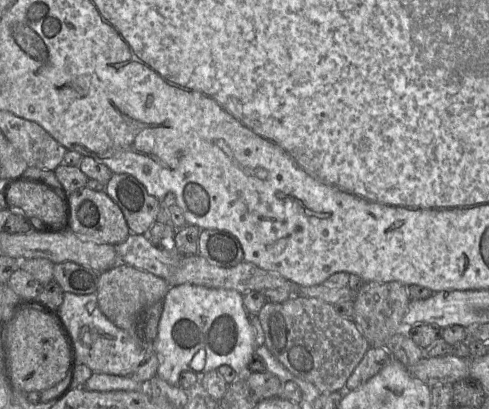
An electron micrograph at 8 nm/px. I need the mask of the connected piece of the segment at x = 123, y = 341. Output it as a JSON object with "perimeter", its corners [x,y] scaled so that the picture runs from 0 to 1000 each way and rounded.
{"perimeter":[[[131,714],[129,738],[119,760],[147,819],[160,885],[178,892],[192,910],[174,936],[174,951],[182,956],[294,951],[294,939],[276,932],[266,917],[297,870],[297,851],[209,765],[196,716],[162,721]]]}

